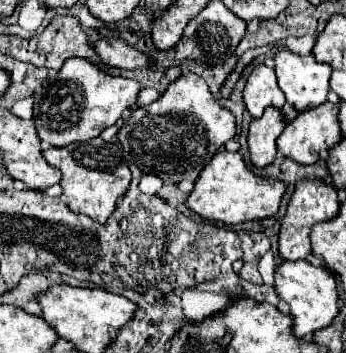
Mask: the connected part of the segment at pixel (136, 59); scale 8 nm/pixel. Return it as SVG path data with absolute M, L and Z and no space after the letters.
M103 38L97 40L95 46L97 56L113 68L125 68L125 70L137 70L137 68L145 68L149 64L147 56L141 54L139 50L135 50L133 46L129 46L125 40L121 38Z

